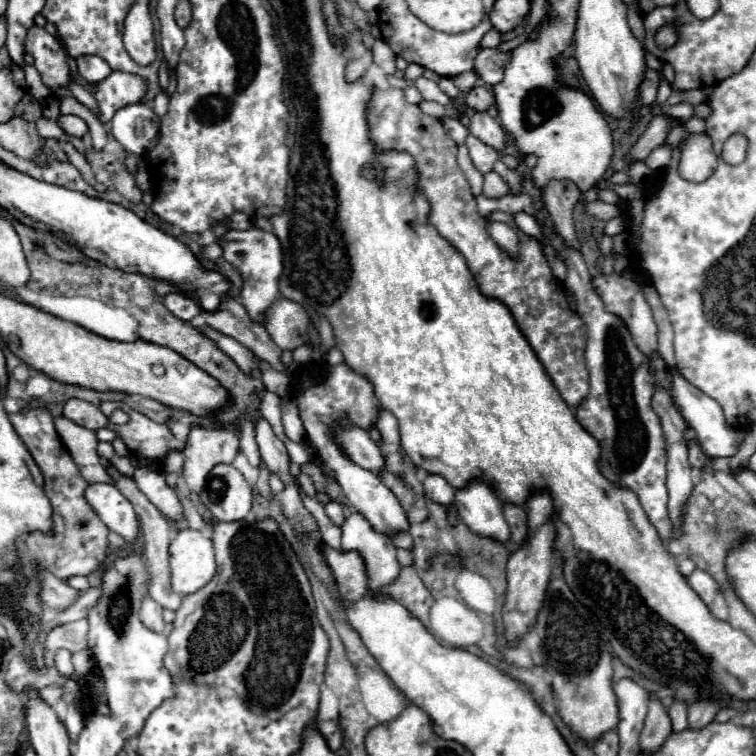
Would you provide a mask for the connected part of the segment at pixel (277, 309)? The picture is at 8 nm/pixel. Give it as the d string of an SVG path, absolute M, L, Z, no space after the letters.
M278 299L268 309L264 327L280 349L292 351L310 341L310 337L308 337L310 317L308 317L306 309L288 299Z

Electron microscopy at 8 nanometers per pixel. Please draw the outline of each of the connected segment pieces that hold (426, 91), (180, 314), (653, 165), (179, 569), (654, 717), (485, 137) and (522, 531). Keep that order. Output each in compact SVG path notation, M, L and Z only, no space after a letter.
M418 77L418 79L414 81L414 85L418 87L418 91L422 93L424 99L432 99L432 101L438 101L438 103L442 103L442 105L448 105L448 103L452 101L452 99L438 87L436 81L430 81L430 79L426 79L426 77Z
M170 293L162 299L162 303L166 305L166 309L170 313L174 313L182 321L190 321L192 317L196 317L200 313L200 305L194 299L186 297L186 295L172 295Z
M668 143L656 147L650 155L648 155L648 167L658 173L658 171L664 171L668 165L670 165L670 159L672 159L672 147Z
M194 529L178 531L170 547L170 569L176 593L190 595L202 589L216 573L210 535Z
M650 693L650 705L648 705L648 715L640 735L640 747L648 747L648 751L654 753L660 749L660 743L664 743L664 739L670 733L672 733L672 721L670 721L668 709L662 705L656 693Z
M476 111L470 119L470 133L488 143L490 147L496 147L498 151L504 149L504 129L502 125L490 117L486 111Z
M504 503L504 515L510 525L512 543L518 547L526 537L526 509L514 503Z

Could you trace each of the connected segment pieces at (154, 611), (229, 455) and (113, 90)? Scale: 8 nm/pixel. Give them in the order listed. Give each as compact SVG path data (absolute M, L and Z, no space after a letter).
M146 597L144 603L142 603L142 611L140 611L140 619L142 623L156 631L156 633L162 633L164 631L164 619L162 619L162 607L152 599L152 597Z
M200 425L190 427L190 435L184 447L184 479L190 493L200 493L206 475L220 463L232 463L240 451L238 425L204 429Z
M112 71L104 81L92 85L94 99L98 103L98 119L102 123L108 123L112 115L132 103L138 103L144 95L144 79L132 73Z

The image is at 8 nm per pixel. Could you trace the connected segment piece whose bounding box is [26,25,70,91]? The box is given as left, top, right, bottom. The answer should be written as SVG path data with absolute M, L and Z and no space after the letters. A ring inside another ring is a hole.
M34 25L26 37L26 51L34 55L34 67L40 71L42 81L56 91L68 85L70 67L58 41L44 29Z

